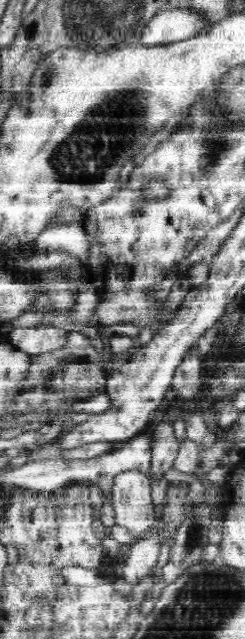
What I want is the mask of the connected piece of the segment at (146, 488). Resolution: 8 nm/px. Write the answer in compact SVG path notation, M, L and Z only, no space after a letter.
M129 470L121 472L114 480L111 490L111 503L114 506L114 522L125 527L132 535L143 537L156 523L155 507L151 499L151 488L148 474Z

